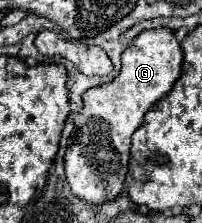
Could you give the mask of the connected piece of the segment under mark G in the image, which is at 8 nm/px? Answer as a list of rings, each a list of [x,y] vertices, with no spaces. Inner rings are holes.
[[[166,27],[148,29],[148,31],[142,31],[132,41],[132,45],[122,53],[122,69],[120,69],[118,77],[114,77],[106,85],[92,87],[82,95],[84,107],[74,119],[76,131],[72,133],[70,147],[64,155],[66,179],[76,197],[80,197],[88,203],[100,205],[104,201],[114,199],[116,195],[120,195],[124,191],[124,179],[128,173],[128,159],[130,159],[130,137],[140,127],[144,113],[156,103],[156,99],[164,97],[172,89],[172,85],[180,77],[180,71],[182,71],[182,47],[180,47],[178,39],[174,37],[174,31],[166,29]]]

